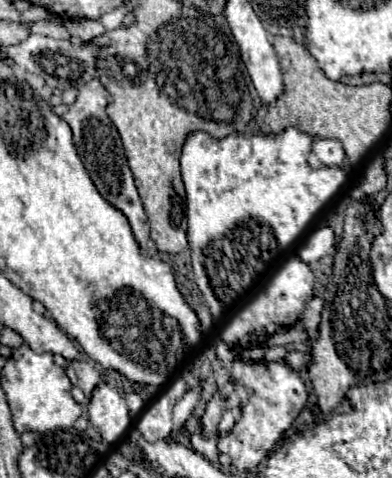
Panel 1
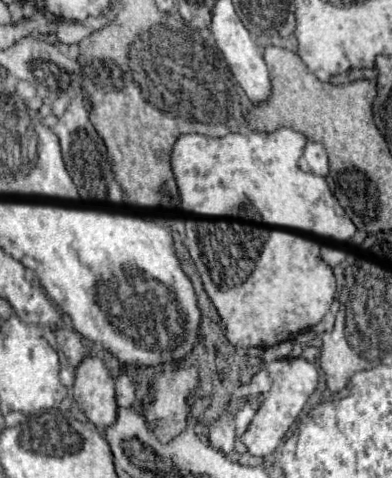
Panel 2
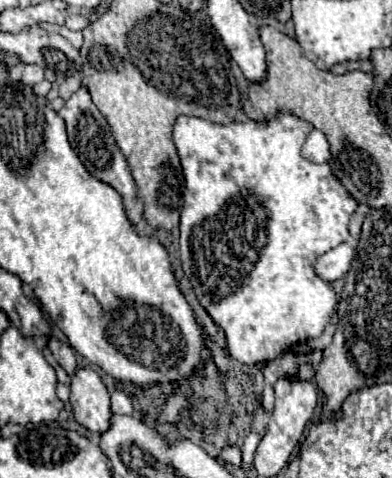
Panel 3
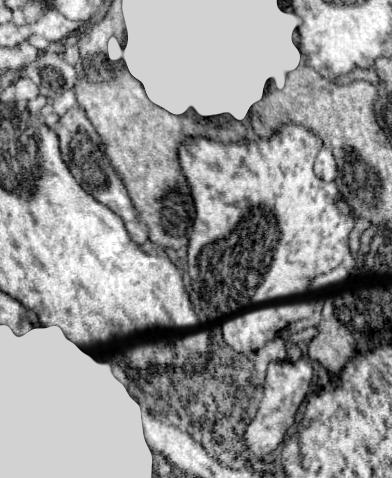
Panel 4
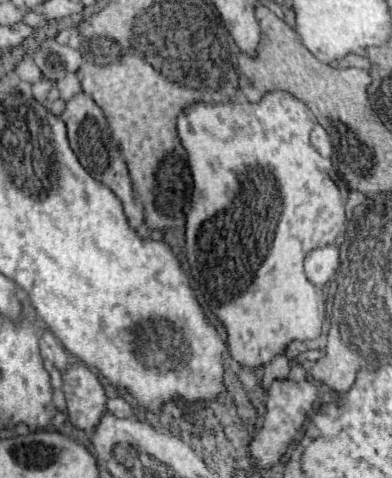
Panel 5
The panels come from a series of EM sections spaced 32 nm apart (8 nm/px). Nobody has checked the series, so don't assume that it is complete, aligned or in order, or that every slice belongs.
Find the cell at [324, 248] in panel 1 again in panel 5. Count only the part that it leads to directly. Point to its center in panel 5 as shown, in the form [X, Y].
[320, 265]

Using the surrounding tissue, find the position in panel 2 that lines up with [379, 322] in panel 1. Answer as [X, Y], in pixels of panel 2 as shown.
[390, 318]

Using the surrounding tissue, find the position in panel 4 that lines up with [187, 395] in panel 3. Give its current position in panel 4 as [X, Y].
[179, 377]

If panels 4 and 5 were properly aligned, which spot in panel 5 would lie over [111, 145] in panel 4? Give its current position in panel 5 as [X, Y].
[118, 126]

